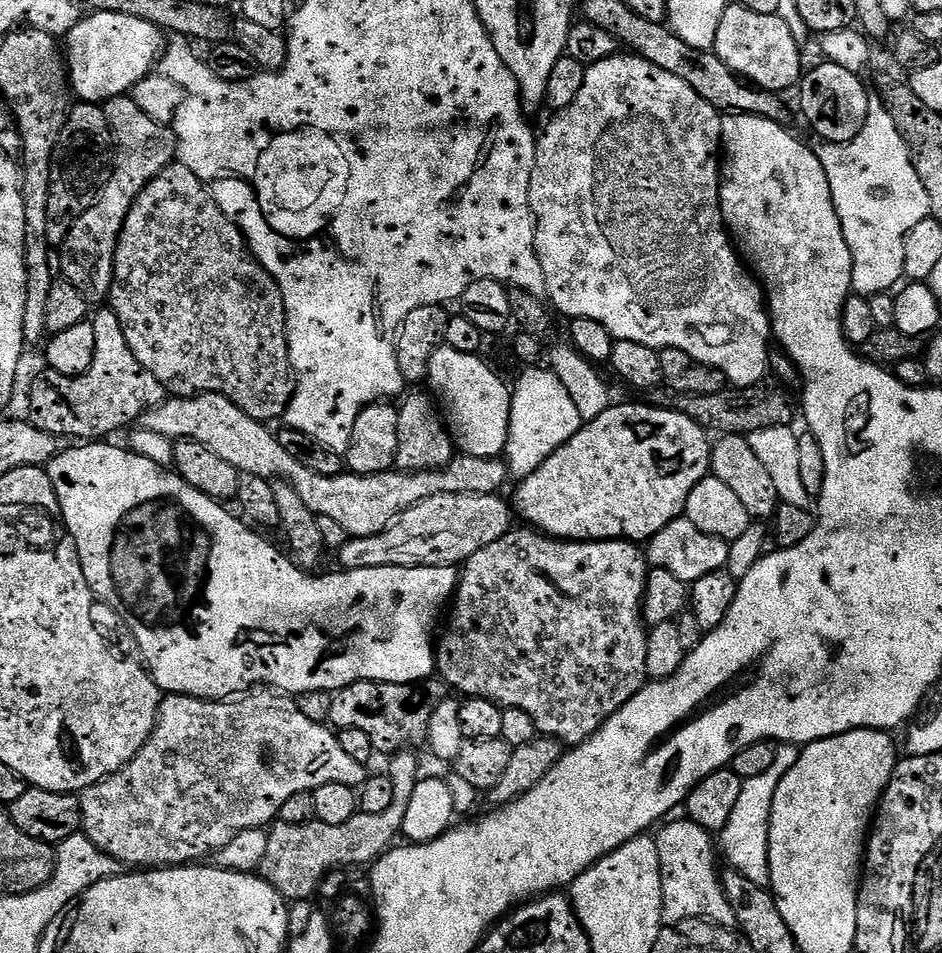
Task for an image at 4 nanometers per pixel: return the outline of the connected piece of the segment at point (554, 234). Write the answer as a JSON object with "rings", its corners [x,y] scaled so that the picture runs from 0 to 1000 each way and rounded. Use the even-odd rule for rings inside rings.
{"rings":[[[655,57],[634,67],[623,68],[620,73],[620,81],[618,82],[618,95],[614,99],[614,103],[609,103],[609,107],[605,107],[603,113],[597,114],[596,118],[591,118],[585,123],[587,126],[579,132],[577,143],[575,139],[575,142],[569,148],[569,169],[563,183],[563,208],[561,209],[561,215],[565,218],[565,229],[569,233],[569,265],[571,267],[571,275],[575,275],[575,288],[580,288],[581,314],[591,328],[594,326],[597,331],[603,332],[602,334],[631,334],[631,338],[639,338],[639,342],[643,342],[643,346],[648,346],[651,358],[668,357],[669,359],[682,359],[682,363],[690,363],[697,367],[703,365],[719,365],[728,371],[732,371],[732,376],[737,376],[741,380],[745,380],[749,384],[754,384],[758,388],[765,390],[774,404],[783,407],[800,405],[801,403],[808,402],[817,390],[815,385],[815,370],[817,368],[817,362],[822,357],[820,352],[820,334],[815,331],[813,307],[806,293],[797,284],[792,283],[791,274],[788,272],[786,265],[781,263],[781,257],[778,256],[777,249],[773,247],[773,240],[770,239],[769,230],[766,229],[766,216],[764,215],[766,168],[762,163],[766,155],[766,148],[764,146],[765,119],[761,118],[758,111],[754,111],[754,107],[746,105],[737,94],[732,94],[732,90],[728,90],[728,86],[724,86],[724,82],[715,82],[715,78],[707,78],[707,73],[694,69],[689,63],[682,62],[680,59],[674,57],[666,58]]]}

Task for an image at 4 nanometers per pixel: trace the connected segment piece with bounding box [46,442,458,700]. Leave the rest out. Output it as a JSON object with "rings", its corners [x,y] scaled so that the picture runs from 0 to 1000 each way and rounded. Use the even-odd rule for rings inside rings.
{"rings":[[[89,464],[89,465],[86,465],[86,466],[85,466],[85,467],[84,467],[84,470],[85,470],[85,474],[72,474],[72,472],[66,472],[66,473],[65,473],[65,474],[63,474],[63,476],[62,476],[62,477],[59,477],[59,480],[58,480],[58,481],[56,481],[56,482],[55,482],[55,484],[53,484],[53,486],[52,486],[52,487],[51,487],[51,488],[49,488],[49,490],[50,490],[50,493],[51,493],[51,496],[52,496],[52,497],[53,497],[53,506],[57,506],[57,518],[62,518],[62,523],[63,523],[63,524],[64,524],[64,541],[65,541],[65,542],[66,542],[66,549],[67,549],[67,550],[69,550],[69,552],[70,552],[70,553],[72,553],[72,558],[73,558],[73,559],[74,559],[74,560],[75,560],[75,561],[76,561],[76,570],[77,570],[77,571],[80,571],[80,572],[81,572],[81,576],[82,576],[82,577],[83,577],[83,586],[84,586],[84,587],[85,587],[85,589],[86,589],[86,590],[87,590],[87,598],[88,598],[88,599],[89,599],[89,601],[90,601],[90,602],[91,602],[91,611],[92,611],[92,612],[93,612],[93,613],[94,613],[94,614],[96,614],[96,615],[97,615],[97,616],[98,616],[98,623],[99,623],[99,626],[101,626],[101,629],[102,629],[102,630],[103,630],[103,631],[106,631],[106,630],[111,630],[111,632],[113,632],[113,633],[115,633],[115,634],[116,634],[116,636],[117,636],[117,637],[119,637],[119,638],[120,638],[120,640],[121,640],[121,641],[123,641],[123,642],[127,642],[127,646],[128,646],[128,648],[130,648],[130,650],[132,650],[132,651],[133,651],[133,653],[134,653],[134,654],[136,654],[136,659],[137,659],[137,661],[138,661],[138,662],[140,662],[140,667],[141,667],[141,669],[142,669],[142,671],[144,671],[144,676],[145,676],[145,678],[146,678],[146,679],[149,679],[149,684],[150,684],[150,686],[151,686],[151,687],[153,687],[153,693],[154,693],[154,694],[153,694],[153,693],[152,693],[152,696],[153,696],[153,697],[154,697],[154,698],[155,698],[155,700],[156,700],[156,702],[157,702],[157,704],[158,704],[158,705],[160,705],[160,706],[161,706],[161,714],[162,714],[162,716],[165,716],[165,717],[166,717],[166,719],[168,719],[168,720],[169,720],[169,721],[170,721],[170,725],[171,725],[171,727],[174,727],[174,728],[186,728],[186,729],[189,729],[189,730],[209,730],[209,731],[210,731],[210,732],[211,732],[211,733],[212,733],[212,735],[240,735],[240,733],[243,733],[243,732],[246,732],[246,731],[249,731],[249,730],[251,730],[251,729],[252,729],[252,728],[259,728],[259,727],[262,727],[262,726],[263,726],[263,725],[264,725],[264,724],[268,724],[268,723],[271,723],[271,722],[272,722],[272,721],[273,721],[273,720],[283,720],[283,721],[285,721],[285,722],[286,722],[286,723],[289,723],[289,724],[292,724],[292,725],[294,725],[294,726],[299,726],[299,727],[303,727],[303,728],[322,728],[322,727],[324,727],[324,726],[350,726],[350,727],[354,727],[354,728],[356,728],[356,727],[358,727],[358,726],[360,726],[360,725],[361,725],[361,723],[362,723],[362,722],[366,722],[366,721],[367,721],[367,720],[372,720],[372,719],[373,719],[373,718],[375,718],[375,717],[376,717],[376,716],[380,716],[380,715],[381,715],[381,714],[400,714],[400,715],[401,715],[401,716],[410,716],[410,717],[411,717],[411,718],[444,718],[444,717],[447,717],[447,716],[449,716],[449,715],[451,715],[451,714],[453,714],[453,712],[455,712],[455,710],[458,710],[458,709],[459,709],[459,708],[460,708],[460,706],[462,706],[462,705],[463,705],[463,681],[462,681],[462,679],[461,679],[461,667],[460,667],[460,672],[459,672],[459,662],[461,662],[461,661],[462,661],[462,659],[463,659],[463,650],[465,650],[465,648],[466,648],[466,646],[467,646],[467,641],[469,641],[469,640],[470,640],[470,638],[471,638],[471,641],[472,641],[472,639],[475,639],[475,638],[476,638],[476,637],[477,637],[477,634],[478,634],[478,631],[479,631],[479,630],[480,630],[480,629],[481,629],[481,626],[483,626],[483,624],[484,624],[484,610],[485,610],[485,608],[486,608],[486,600],[485,600],[485,597],[484,597],[484,596],[483,596],[483,595],[478,595],[478,596],[475,596],[475,595],[473,595],[473,594],[452,594],[452,595],[451,595],[451,596],[428,596],[428,595],[427,595],[427,594],[401,594],[401,595],[400,595],[400,596],[394,596],[394,597],[393,597],[393,598],[356,598],[356,599],[357,599],[357,600],[352,600],[352,601],[350,601],[350,602],[349,602],[349,604],[331,604],[331,603],[335,603],[335,602],[332,602],[332,601],[331,601],[331,600],[330,600],[330,599],[327,599],[327,598],[324,598],[324,597],[321,597],[321,596],[317,596],[317,595],[316,595],[316,593],[314,593],[314,589],[313,589],[313,588],[311,588],[311,587],[310,587],[310,584],[309,584],[309,582],[307,582],[307,580],[306,580],[306,579],[305,579],[305,578],[301,578],[301,577],[298,577],[298,579],[296,579],[296,577],[295,577],[295,576],[293,576],[293,575],[292,575],[292,573],[291,573],[291,572],[289,572],[289,571],[288,571],[288,569],[287,569],[287,568],[285,568],[285,567],[283,567],[283,565],[282,565],[282,563],[280,563],[280,562],[283,562],[283,561],[280,561],[280,560],[277,560],[277,559],[276,559],[276,558],[275,558],[275,557],[273,557],[273,555],[272,555],[272,554],[271,554],[271,553],[268,553],[268,552],[264,552],[264,551],[263,551],[263,550],[262,550],[262,549],[260,549],[260,547],[259,547],[259,546],[258,546],[258,545],[256,545],[256,542],[255,542],[255,541],[254,541],[254,540],[252,540],[252,538],[251,538],[251,537],[249,537],[249,536],[247,536],[247,537],[248,537],[248,538],[246,538],[246,537],[241,537],[241,535],[240,535],[240,534],[238,534],[238,533],[241,533],[241,532],[239,532],[239,530],[238,530],[238,529],[237,529],[237,528],[235,528],[235,526],[232,526],[232,525],[228,525],[228,524],[227,524],[227,523],[223,523],[223,522],[222,522],[222,520],[220,520],[220,519],[219,519],[219,518],[214,518],[214,514],[206,514],[206,510],[202,510],[202,509],[201,509],[201,508],[200,508],[200,507],[197,507],[197,505],[196,505],[196,504],[195,504],[195,503],[194,503],[194,502],[193,502],[193,501],[192,501],[192,499],[189,499],[189,498],[187,498],[187,496],[186,496],[186,494],[183,494],[183,493],[179,493],[179,492],[176,492],[176,491],[173,491],[173,490],[172,490],[172,489],[168,489],[168,488],[167,488],[167,487],[165,487],[165,486],[163,486],[163,485],[159,485],[159,481],[151,481],[151,480],[150,480],[150,478],[148,478],[148,477],[146,477],[146,476],[142,476],[142,475],[141,475],[141,474],[139,474],[139,472],[137,472],[137,471],[136,471],[136,470],[135,470],[135,469],[132,469],[132,468],[128,468],[128,470],[122,470],[122,468],[121,468],[121,467],[119,467],[119,466],[115,466],[115,465],[119,465],[119,464]]]}

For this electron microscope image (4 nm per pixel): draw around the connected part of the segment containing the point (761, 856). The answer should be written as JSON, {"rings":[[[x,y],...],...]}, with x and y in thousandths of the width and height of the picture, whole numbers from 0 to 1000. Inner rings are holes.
{"rings":[[[828,781],[822,791],[822,801],[817,808],[790,820],[788,834],[775,853],[775,863],[762,875],[762,886],[773,897],[772,910],[778,915],[796,921],[807,932],[815,932],[820,927],[817,921],[817,854],[822,846],[822,829],[826,829],[826,821],[843,808],[843,800],[847,800],[850,786],[844,781]]]}

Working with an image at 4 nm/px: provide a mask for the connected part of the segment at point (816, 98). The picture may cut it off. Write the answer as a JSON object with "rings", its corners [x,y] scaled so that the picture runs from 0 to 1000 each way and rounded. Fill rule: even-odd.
{"rings":[[[870,65],[867,71],[852,77],[847,89],[849,118],[858,130],[880,152],[901,151],[915,136],[921,123],[924,102],[917,93],[914,81],[882,65]]]}

